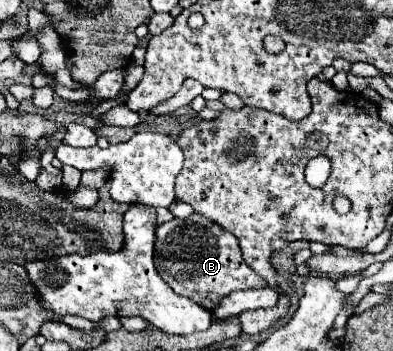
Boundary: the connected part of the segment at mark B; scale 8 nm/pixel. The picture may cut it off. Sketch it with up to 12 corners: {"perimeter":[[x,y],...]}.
{"perimeter":[[197,213],[157,227],[155,267],[213,311],[265,286],[237,237]]}

